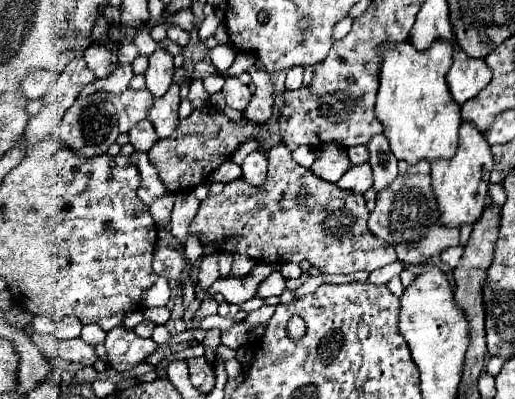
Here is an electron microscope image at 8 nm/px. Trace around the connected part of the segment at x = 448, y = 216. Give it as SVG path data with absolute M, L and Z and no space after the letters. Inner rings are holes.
M469 121L461 123L459 129L459 149L451 159L431 161L431 185L439 203L441 223L447 227L461 227L463 223L475 223L487 203L487 187L489 175L493 169L493 157L489 151L489 143L483 133L475 129Z

